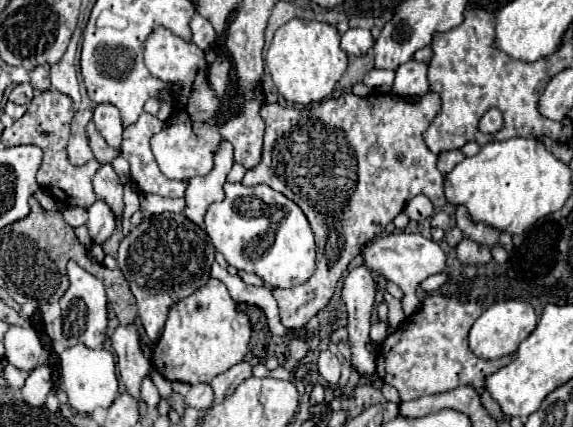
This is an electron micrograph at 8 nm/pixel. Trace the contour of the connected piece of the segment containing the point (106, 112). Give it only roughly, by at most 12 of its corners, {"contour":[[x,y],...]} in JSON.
{"contour":[[113,104],[93,110],[93,124],[109,146],[121,146],[123,126]]}

